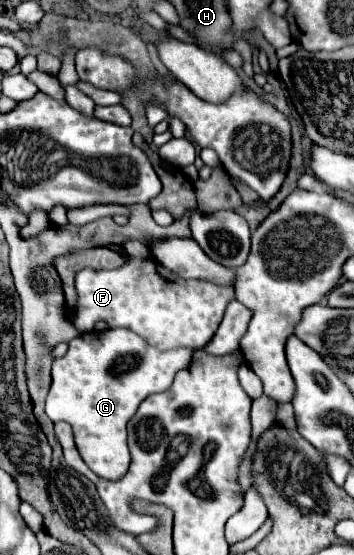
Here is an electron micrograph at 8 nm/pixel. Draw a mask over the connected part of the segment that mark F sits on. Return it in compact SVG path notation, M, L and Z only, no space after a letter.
M108 244L108 248L126 258L124 266L116 270L84 268L76 274L78 302L74 326L82 334L92 332L94 324L102 320L108 324L108 328L130 328L160 350L182 346L198 350L212 340L212 334L216 334L228 302L236 298L234 286L184 280L152 258L136 258L126 254L124 246L120 244Z

